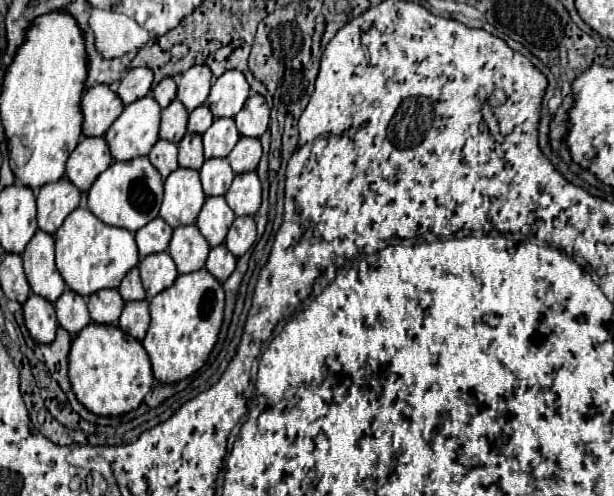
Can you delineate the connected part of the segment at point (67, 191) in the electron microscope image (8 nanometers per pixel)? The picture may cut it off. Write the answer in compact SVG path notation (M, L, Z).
M67 179L43 185L37 193L37 223L45 233L55 233L65 217L81 203L81 191Z

